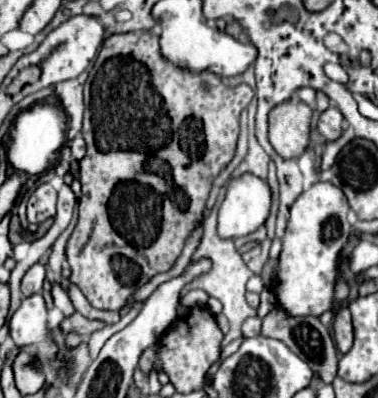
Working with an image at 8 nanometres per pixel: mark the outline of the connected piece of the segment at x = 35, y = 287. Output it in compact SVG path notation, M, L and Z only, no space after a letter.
M35 263L23 277L21 281L21 293L25 297L33 295L33 293L41 293L43 289L43 281L45 281L45 267L41 263Z

